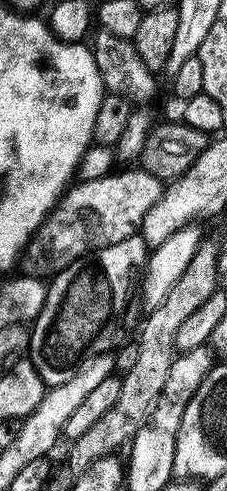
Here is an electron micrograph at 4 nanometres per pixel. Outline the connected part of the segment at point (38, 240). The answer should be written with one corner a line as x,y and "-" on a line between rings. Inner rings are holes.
140,167
129,169
130,172
114,170
103,178
74,183
57,201
47,226
39,228
29,241
23,254
24,271
38,278
52,278
74,258
138,235
141,223
161,198
163,182

